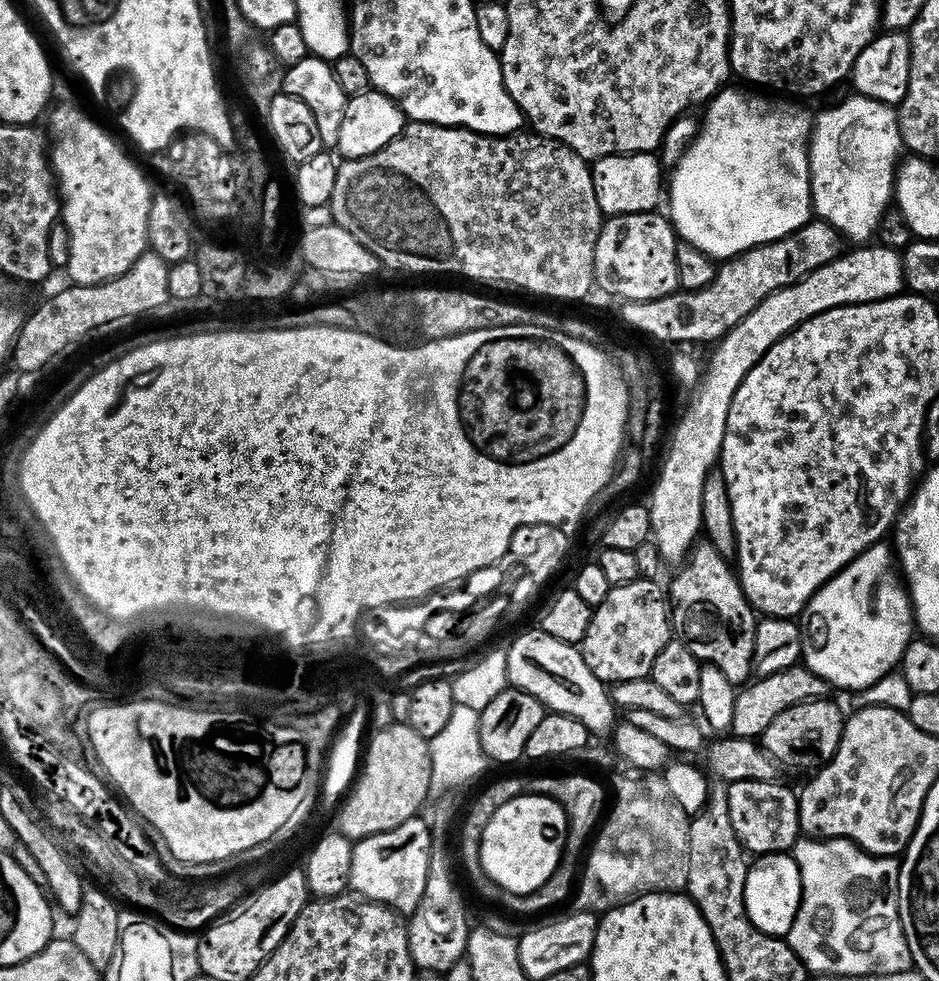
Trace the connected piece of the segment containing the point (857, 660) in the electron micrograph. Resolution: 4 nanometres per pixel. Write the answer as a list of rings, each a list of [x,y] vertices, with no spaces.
[[[881,542],[871,544],[870,547],[862,554],[858,554],[850,561],[841,572],[834,574],[834,578],[830,578],[824,583],[820,589],[813,594],[810,602],[804,607],[803,612],[798,617],[800,625],[800,637],[802,638],[802,646],[800,647],[800,655],[802,657],[803,667],[809,672],[817,676],[818,679],[824,681],[825,685],[836,688],[849,688],[849,693],[859,692],[861,689],[870,688],[873,684],[878,683],[880,679],[891,673],[893,669],[899,665],[902,654],[906,650],[908,643],[914,638],[914,613],[912,611],[912,601],[908,595],[905,581],[902,579],[901,573],[897,571],[898,564],[894,559],[894,548],[891,543]]]

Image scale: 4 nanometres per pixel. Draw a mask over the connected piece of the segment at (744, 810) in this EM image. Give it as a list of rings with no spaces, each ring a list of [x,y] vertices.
[[[779,779],[773,780],[736,780],[727,785],[728,800],[726,807],[730,810],[730,826],[734,826],[734,834],[740,844],[749,853],[756,852],[760,856],[769,856],[771,852],[788,852],[801,839],[800,801],[795,791],[791,792]]]

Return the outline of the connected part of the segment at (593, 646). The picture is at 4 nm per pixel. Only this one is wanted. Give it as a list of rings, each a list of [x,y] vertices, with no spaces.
[[[641,578],[634,582],[626,582],[626,586],[611,588],[602,598],[602,602],[593,608],[590,626],[586,626],[586,634],[579,642],[579,649],[586,665],[603,680],[608,686],[618,682],[630,682],[630,678],[642,678],[651,676],[654,658],[662,651],[673,635],[670,623],[670,604],[666,599],[666,592],[663,587],[656,585],[657,581],[652,578]]]

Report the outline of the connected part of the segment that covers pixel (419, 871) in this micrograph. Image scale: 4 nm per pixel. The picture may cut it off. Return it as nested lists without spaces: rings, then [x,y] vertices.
[[[419,819],[407,820],[394,826],[394,830],[364,836],[353,843],[348,882],[355,895],[386,904],[401,914],[411,914],[416,909],[422,890],[426,890],[426,874],[432,853],[429,821]]]

